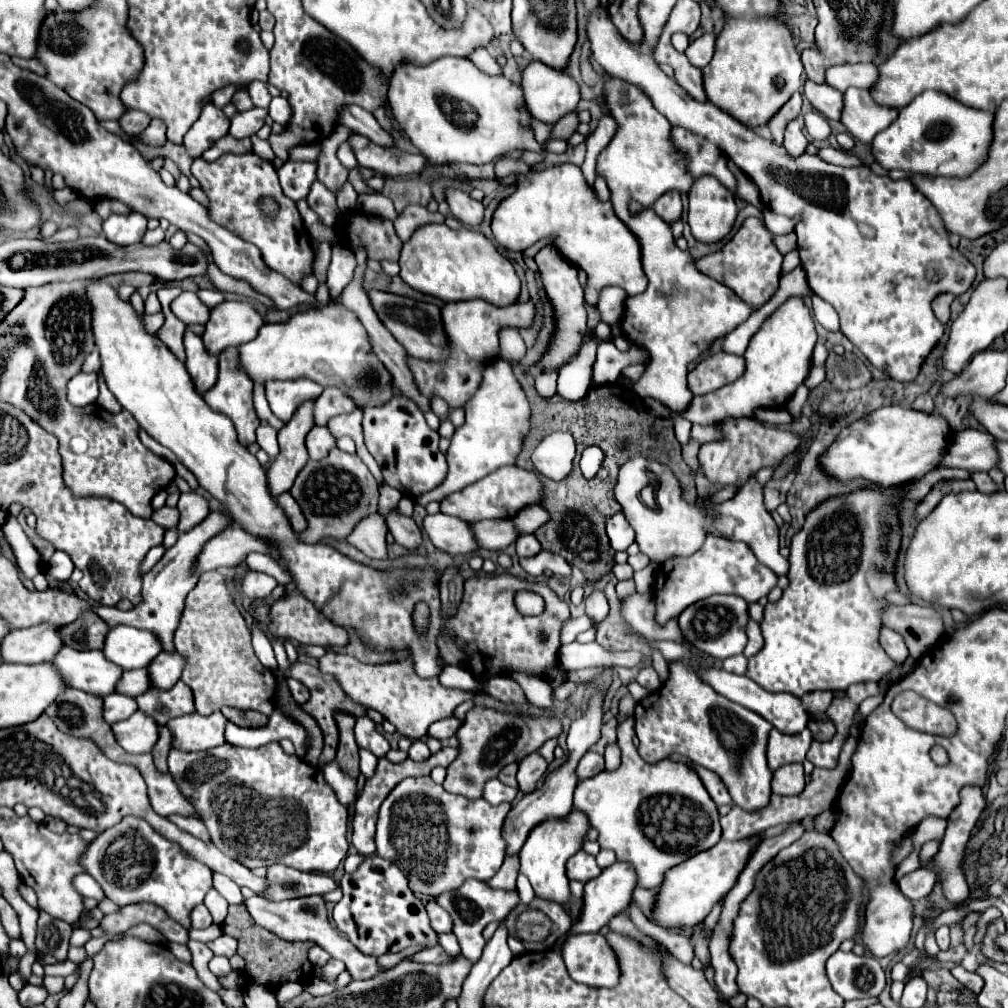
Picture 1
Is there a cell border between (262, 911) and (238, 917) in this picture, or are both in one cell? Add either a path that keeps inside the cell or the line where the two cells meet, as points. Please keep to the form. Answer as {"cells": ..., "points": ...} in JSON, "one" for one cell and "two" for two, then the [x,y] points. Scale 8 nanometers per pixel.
{"cells":"two","points":[[244,903],[247,911],[254,917],[254,920],[276,936],[289,941],[310,941],[314,942],[315,945]]}

